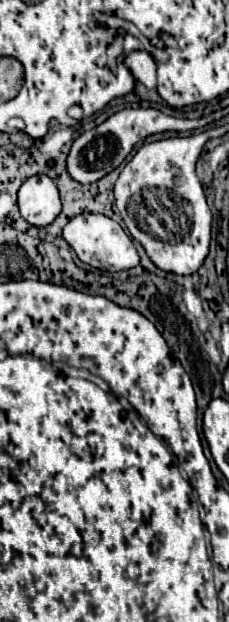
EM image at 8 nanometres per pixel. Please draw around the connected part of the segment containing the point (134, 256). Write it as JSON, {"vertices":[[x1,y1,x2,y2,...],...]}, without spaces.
{"vertices":[[79,214,69,220,69,224,63,228,63,238,67,244,75,250,77,258,97,270,107,272,121,272,139,266,139,254,131,242,131,238,125,234,125,230,111,218,103,214]]}

